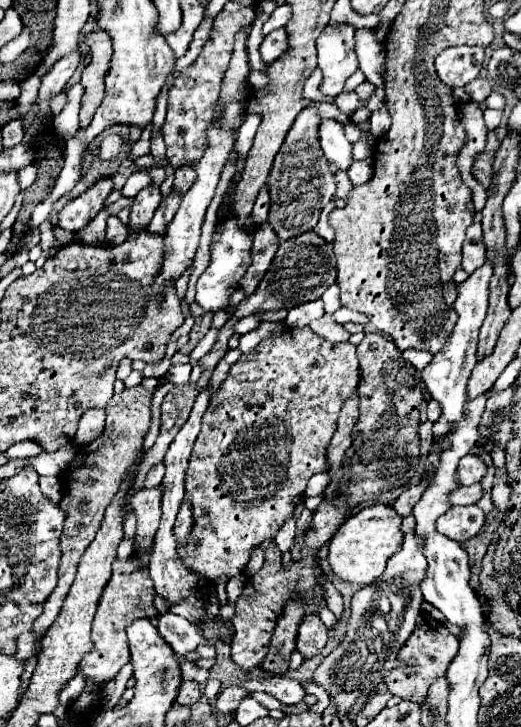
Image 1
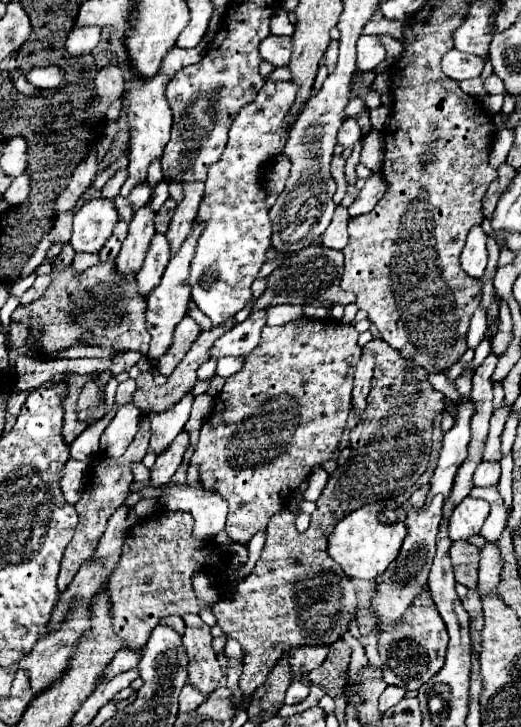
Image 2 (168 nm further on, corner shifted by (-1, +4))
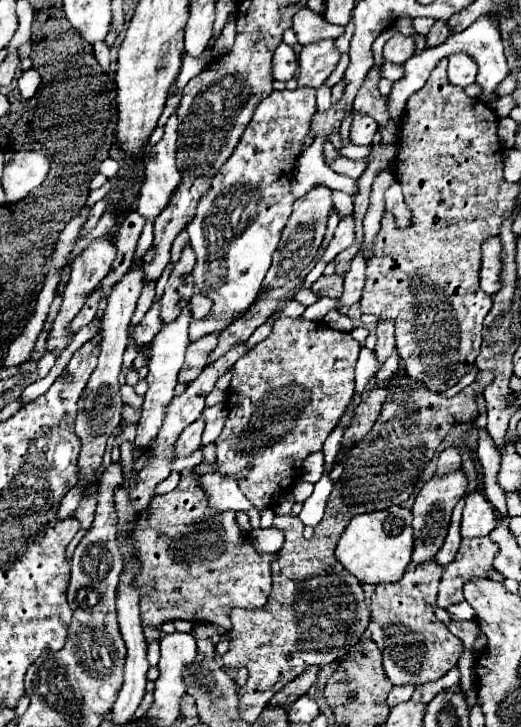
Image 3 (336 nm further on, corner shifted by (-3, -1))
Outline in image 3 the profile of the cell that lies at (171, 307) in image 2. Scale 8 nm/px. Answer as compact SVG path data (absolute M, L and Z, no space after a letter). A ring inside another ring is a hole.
M184 309L184 313L180 313L180 317L172 323L172 325L162 325L160 333L154 337L150 349L152 349L152 359L148 363L148 393L144 395L144 405L142 405L142 417L138 421L138 433L134 439L134 445L144 453L150 447L150 441L158 435L160 431L160 421L164 419L164 409L168 405L168 401L174 397L174 387L178 383L178 371L184 363L184 351L188 347L188 327L190 327L190 313L188 309Z

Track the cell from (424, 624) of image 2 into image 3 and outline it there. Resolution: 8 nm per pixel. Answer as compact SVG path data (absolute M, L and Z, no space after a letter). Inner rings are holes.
M430 559L420 565L410 565L398 583L378 585L372 593L372 619L368 631L372 641L376 641L378 649L382 651L386 677L394 685L422 685L436 681L444 677L452 665L456 665L464 651L462 641L452 635L434 615L442 573L444 569Z

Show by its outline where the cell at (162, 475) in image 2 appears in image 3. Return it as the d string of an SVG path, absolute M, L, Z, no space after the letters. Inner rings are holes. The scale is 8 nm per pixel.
M204 417L196 419L192 425L188 425L182 435L180 441L176 443L176 455L180 457L188 457L192 451L196 451L200 447L200 435L204 431Z

